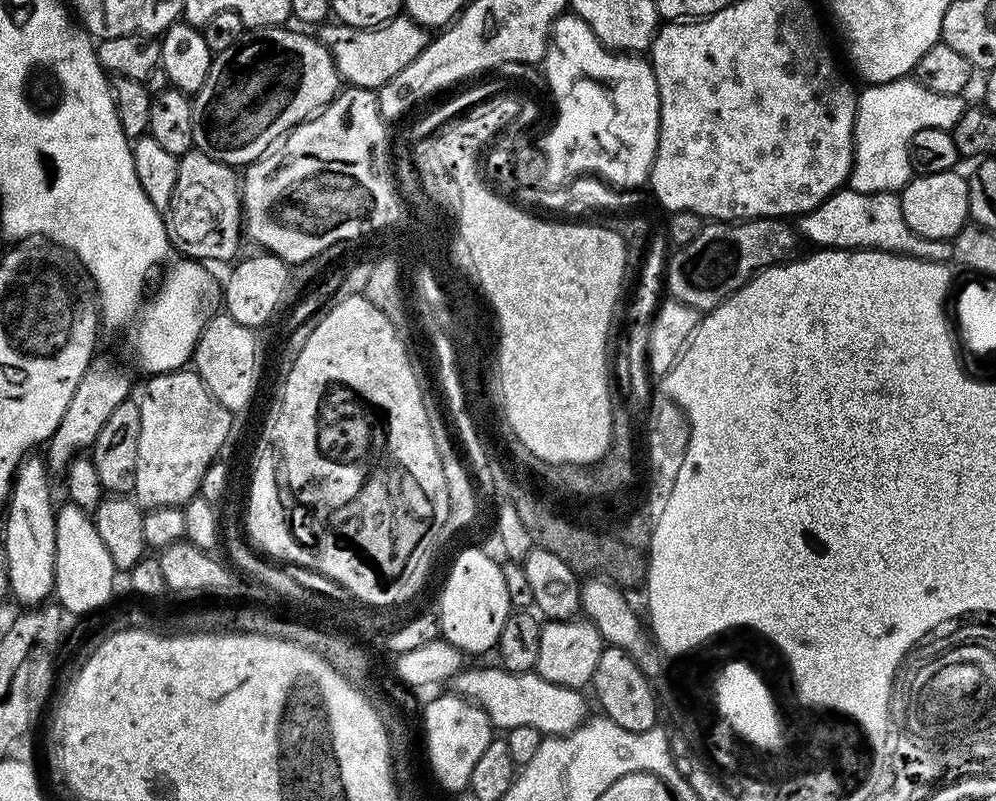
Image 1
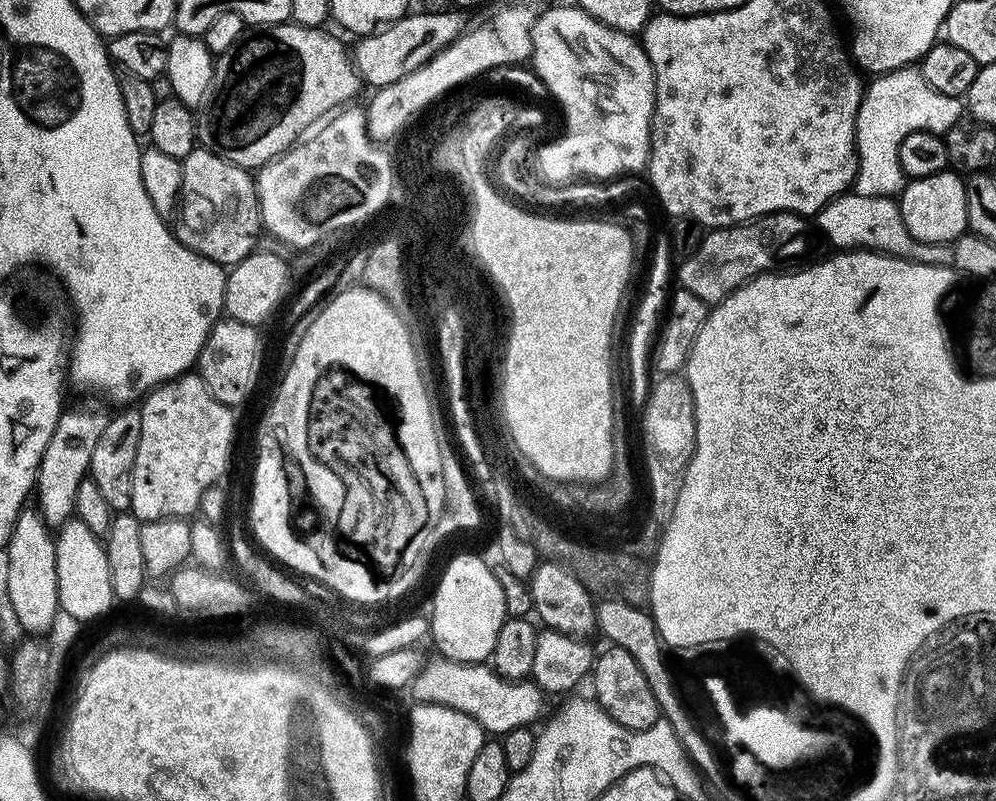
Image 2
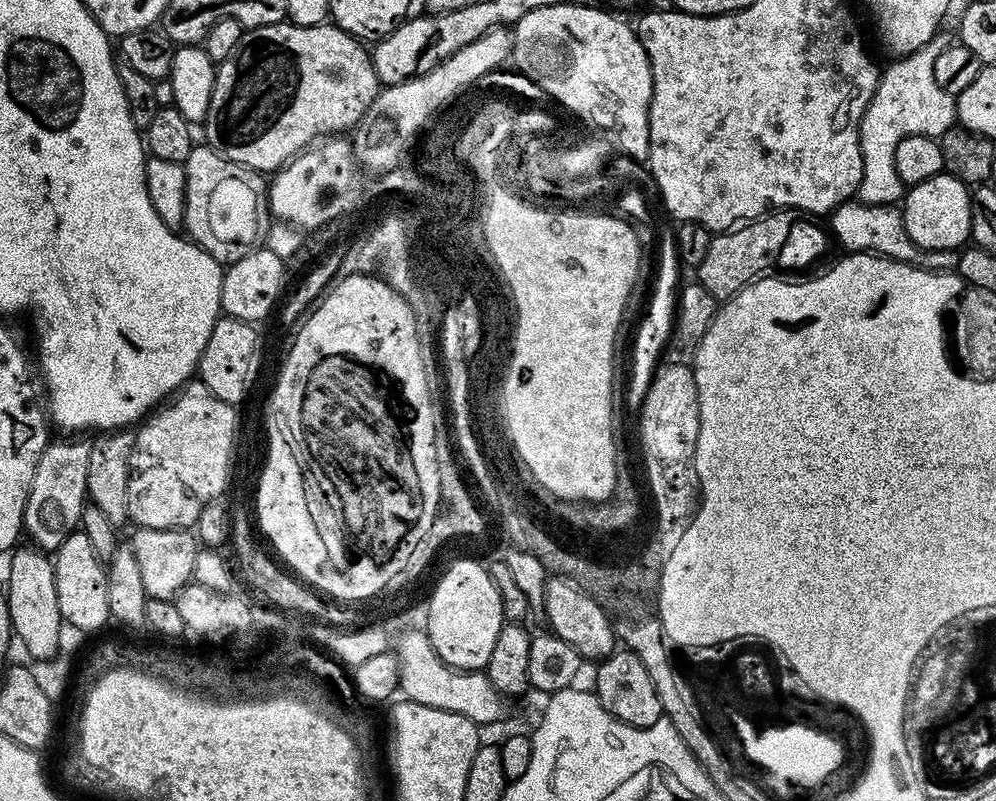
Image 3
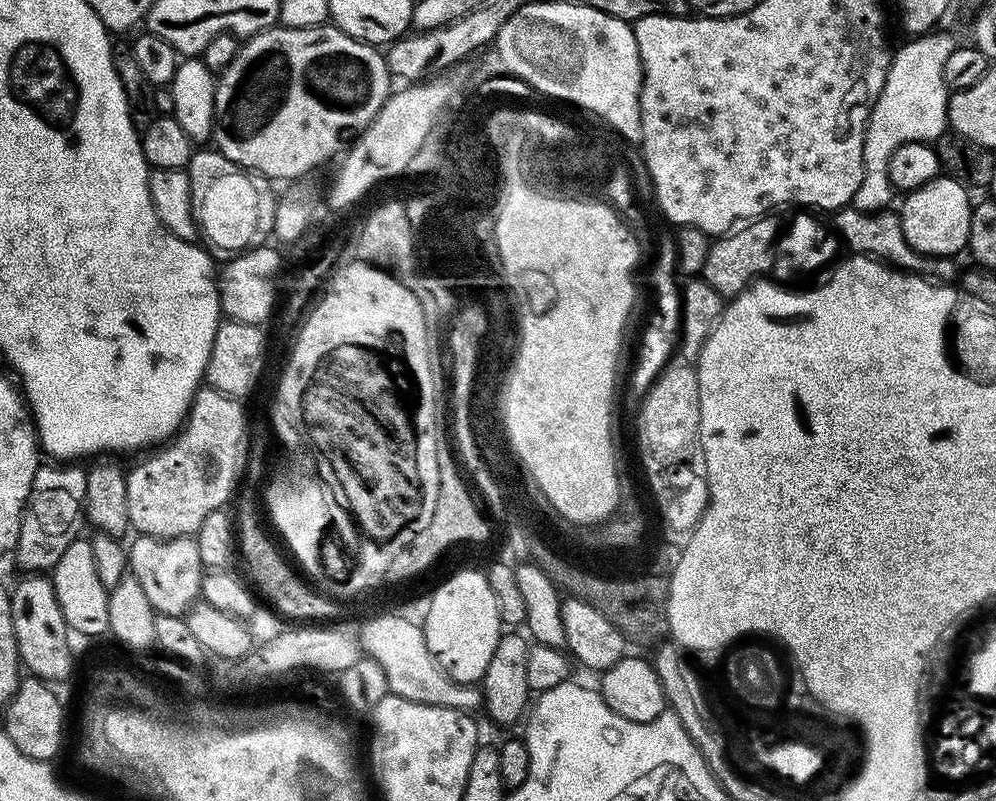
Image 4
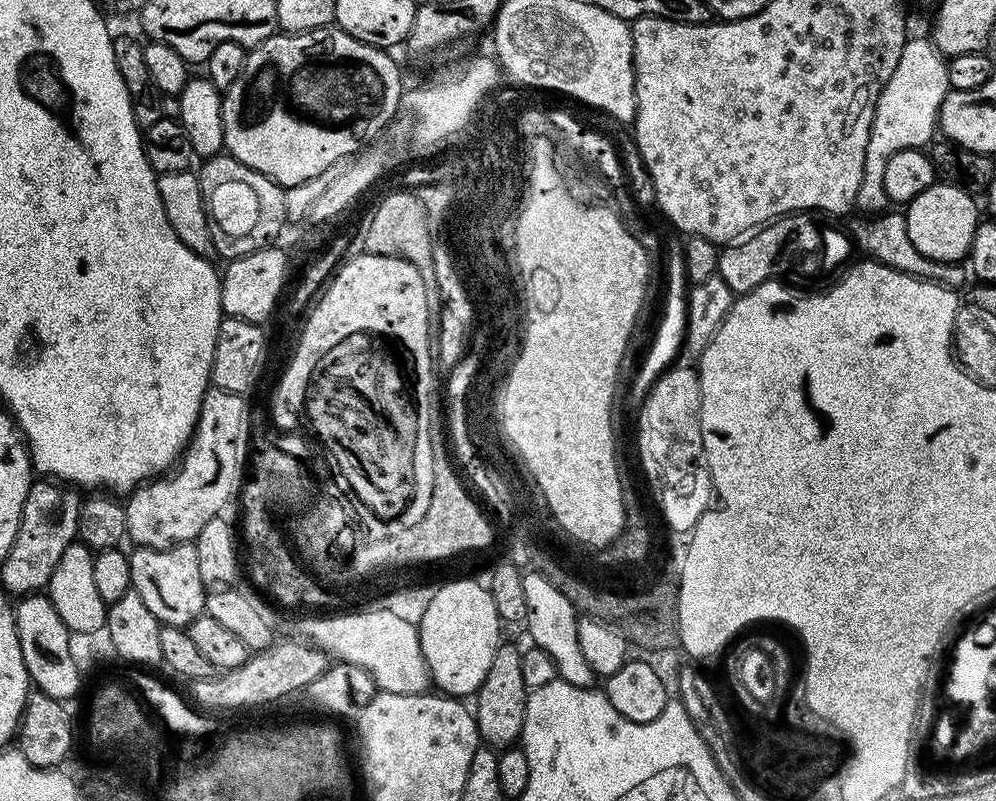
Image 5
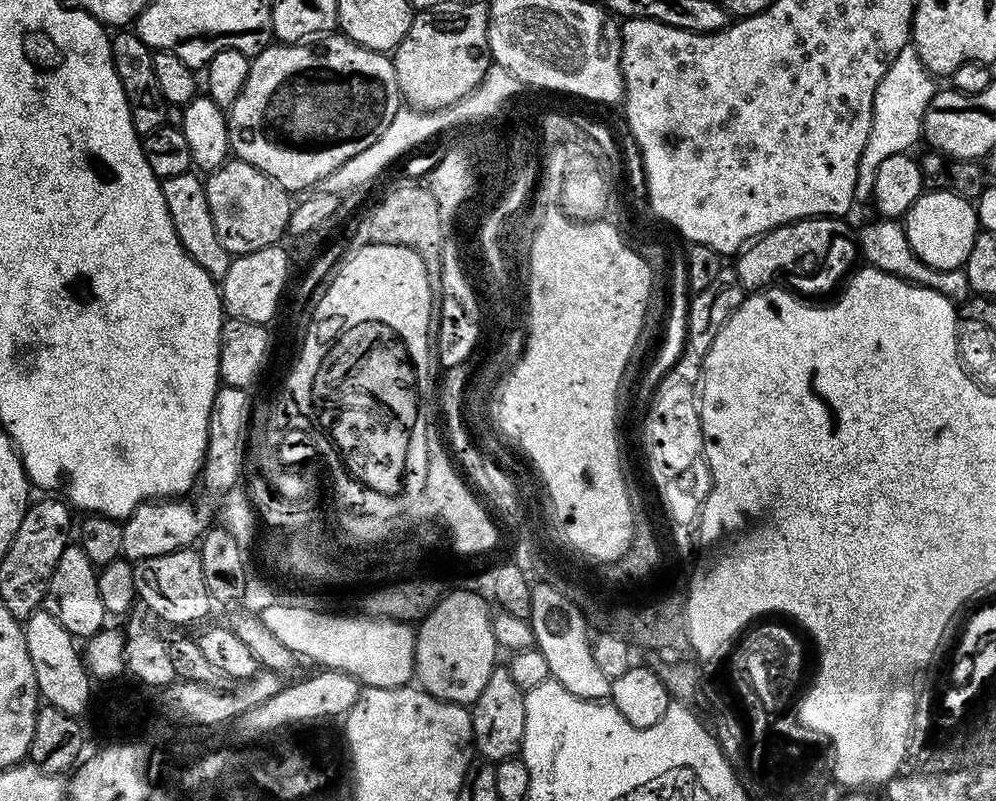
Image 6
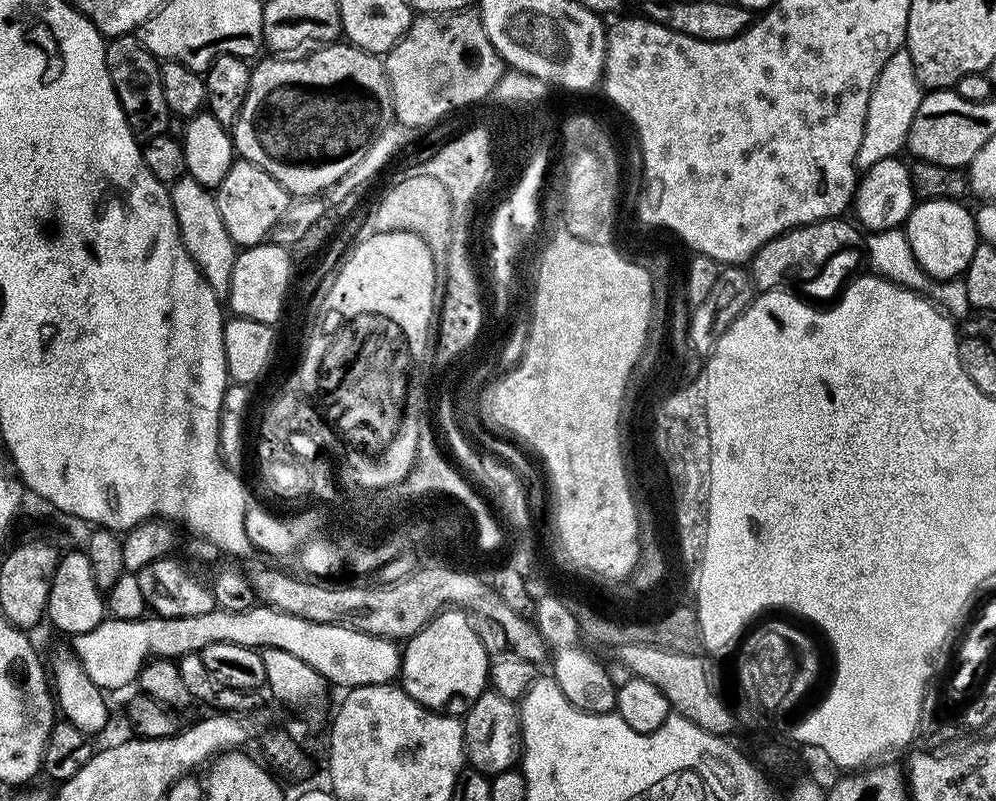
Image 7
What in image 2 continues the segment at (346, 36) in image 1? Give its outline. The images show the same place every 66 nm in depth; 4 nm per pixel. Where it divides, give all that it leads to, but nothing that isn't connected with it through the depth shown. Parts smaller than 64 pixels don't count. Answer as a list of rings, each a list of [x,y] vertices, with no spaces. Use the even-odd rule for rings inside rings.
[[[423,10],[409,11],[400,20],[385,24],[379,32],[371,32],[355,41],[356,49],[351,49],[350,55],[360,79],[365,85],[372,84],[373,89],[390,86],[390,82],[398,82],[398,78],[406,78],[406,74],[414,74],[426,62],[436,60],[446,46],[450,46],[464,33],[465,13],[460,10]]]

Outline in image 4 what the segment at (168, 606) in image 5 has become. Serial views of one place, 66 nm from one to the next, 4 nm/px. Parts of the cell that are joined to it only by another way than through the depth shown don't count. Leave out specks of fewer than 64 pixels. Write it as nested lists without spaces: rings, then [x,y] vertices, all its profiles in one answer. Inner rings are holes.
[[[137,535],[135,539],[133,544],[127,545],[130,575],[138,578],[156,613],[183,617],[201,599],[200,583],[206,569],[202,554],[198,554],[198,542],[191,536],[159,540]]]

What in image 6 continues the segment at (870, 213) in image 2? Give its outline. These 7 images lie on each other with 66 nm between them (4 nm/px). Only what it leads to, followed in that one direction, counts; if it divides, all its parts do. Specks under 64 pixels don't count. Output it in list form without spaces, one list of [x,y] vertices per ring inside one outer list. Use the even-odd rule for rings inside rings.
[[[876,218],[873,224],[866,225],[862,230],[859,229],[858,235],[860,238],[861,257],[871,267],[888,272],[891,276],[896,276],[900,280],[908,280],[919,288],[934,290],[957,306],[967,304],[973,295],[970,278],[966,278],[963,268],[938,270],[937,268],[926,266],[926,262],[922,262],[922,258],[918,258],[918,254],[914,254],[914,250],[904,233],[904,225],[899,219]]]

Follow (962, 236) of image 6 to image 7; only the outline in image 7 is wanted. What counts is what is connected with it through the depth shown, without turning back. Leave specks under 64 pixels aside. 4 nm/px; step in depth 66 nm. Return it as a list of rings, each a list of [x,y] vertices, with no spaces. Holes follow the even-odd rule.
[[[921,200],[913,207],[906,223],[904,233],[908,236],[910,250],[914,250],[914,258],[918,258],[918,266],[926,270],[933,280],[954,280],[963,277],[970,266],[970,258],[974,258],[974,250],[978,243],[976,217],[971,211],[964,209],[965,205],[958,200]]]

